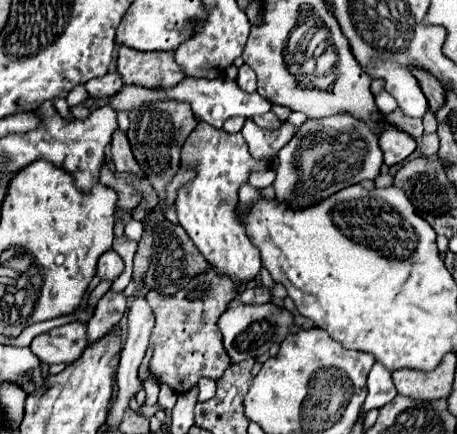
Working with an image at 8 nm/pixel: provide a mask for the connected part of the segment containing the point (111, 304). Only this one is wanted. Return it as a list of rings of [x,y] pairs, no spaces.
[[[109,290],[99,302],[97,302],[97,310],[93,314],[93,318],[87,324],[89,330],[89,342],[99,340],[101,336],[105,336],[113,326],[117,326],[123,318],[127,310],[127,302],[125,302],[125,294],[123,292],[113,292]]]

